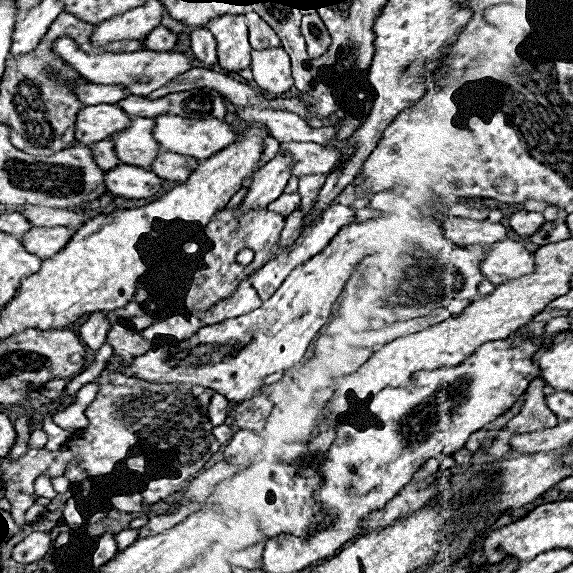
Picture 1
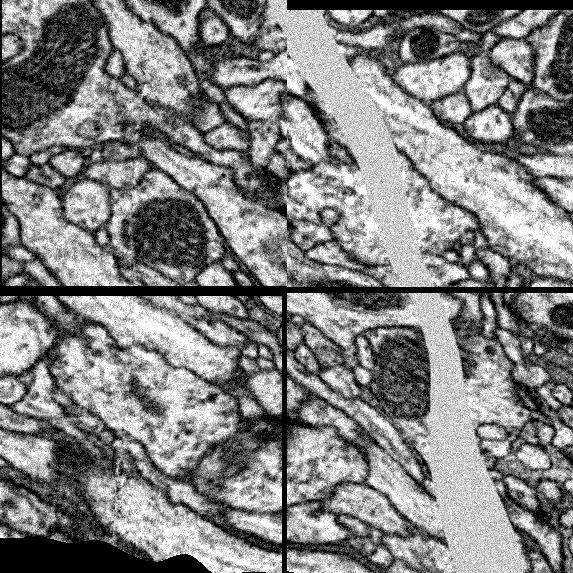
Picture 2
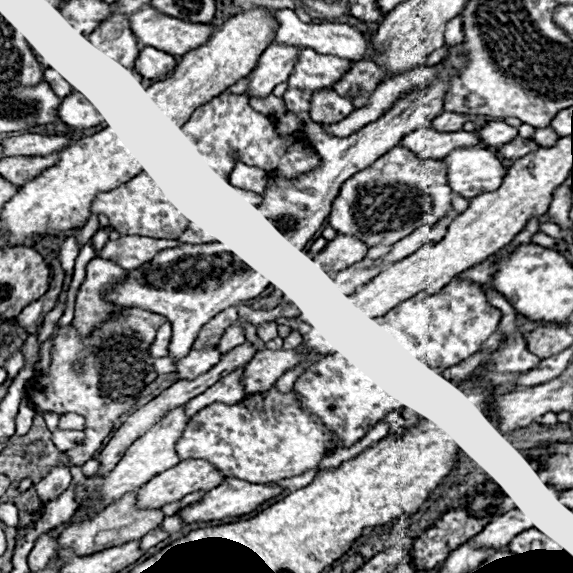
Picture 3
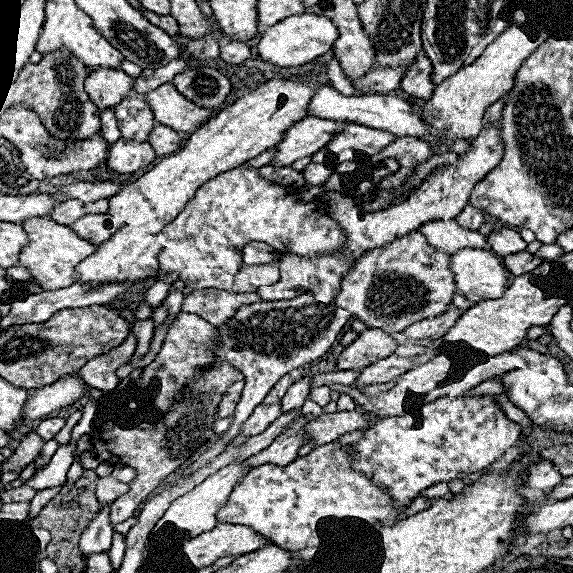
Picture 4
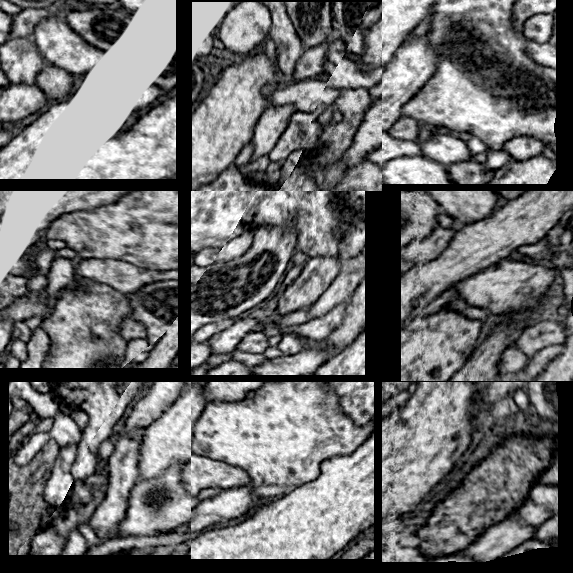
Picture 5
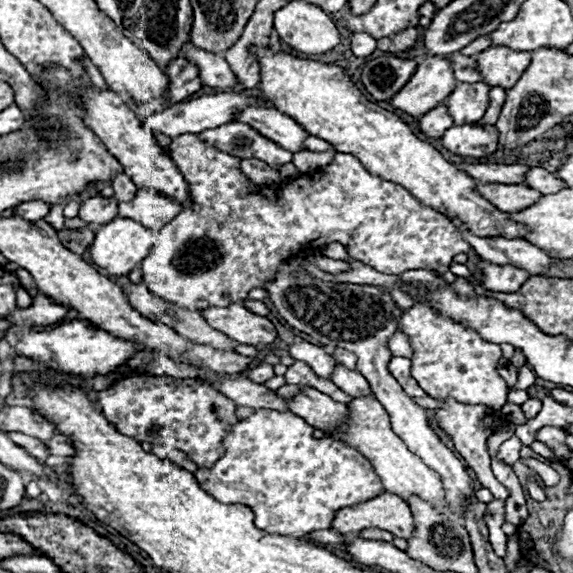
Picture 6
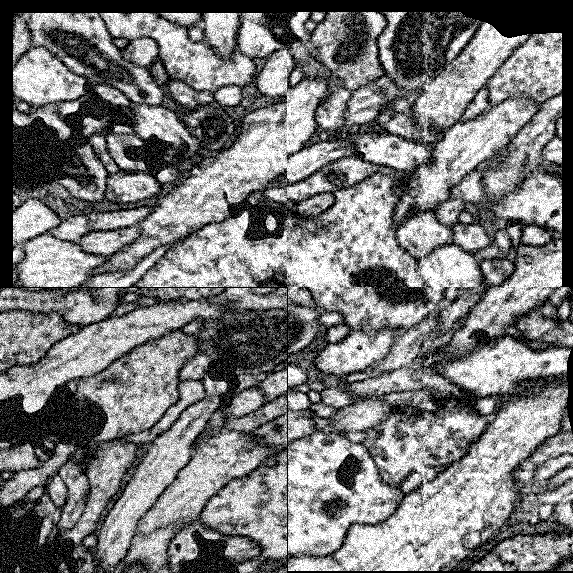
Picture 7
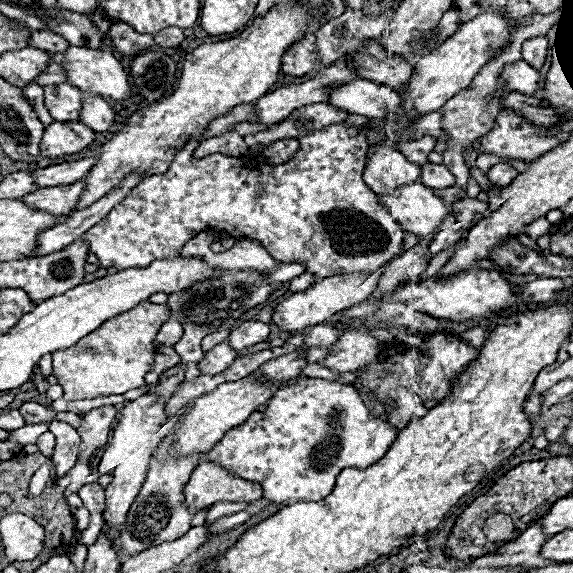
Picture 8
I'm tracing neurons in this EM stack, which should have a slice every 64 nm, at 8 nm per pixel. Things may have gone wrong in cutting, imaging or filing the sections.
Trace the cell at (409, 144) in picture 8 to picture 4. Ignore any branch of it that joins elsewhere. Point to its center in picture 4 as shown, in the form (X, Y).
(472, 219)

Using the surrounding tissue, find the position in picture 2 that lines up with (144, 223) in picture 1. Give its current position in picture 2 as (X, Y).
(477, 168)

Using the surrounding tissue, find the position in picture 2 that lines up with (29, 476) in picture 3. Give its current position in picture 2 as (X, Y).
(543, 481)

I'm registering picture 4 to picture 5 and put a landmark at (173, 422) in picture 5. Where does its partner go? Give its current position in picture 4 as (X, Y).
(198, 493)

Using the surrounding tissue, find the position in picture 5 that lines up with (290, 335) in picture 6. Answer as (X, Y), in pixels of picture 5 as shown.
(263, 307)

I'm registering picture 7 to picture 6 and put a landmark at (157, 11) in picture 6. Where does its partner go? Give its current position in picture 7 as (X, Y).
(411, 51)

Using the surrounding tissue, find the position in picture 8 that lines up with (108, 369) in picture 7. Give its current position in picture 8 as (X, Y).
(81, 338)

